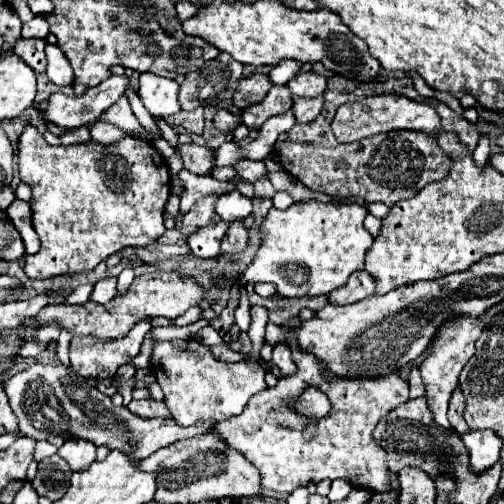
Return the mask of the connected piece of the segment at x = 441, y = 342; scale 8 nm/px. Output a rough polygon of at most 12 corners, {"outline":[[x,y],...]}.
{"outline":[[450,317],[420,363],[424,399],[438,427],[460,371],[486,323]]}

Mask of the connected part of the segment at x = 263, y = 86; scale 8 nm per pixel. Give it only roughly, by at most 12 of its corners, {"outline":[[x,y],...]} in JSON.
{"outline":[[262,73],[240,81],[232,95],[238,109],[262,101],[272,83]]}

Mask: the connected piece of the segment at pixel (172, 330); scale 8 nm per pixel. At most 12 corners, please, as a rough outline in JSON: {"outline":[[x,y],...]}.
{"outline":[[200,319],[186,326],[155,327],[152,337],[159,340],[193,338],[209,325]]}

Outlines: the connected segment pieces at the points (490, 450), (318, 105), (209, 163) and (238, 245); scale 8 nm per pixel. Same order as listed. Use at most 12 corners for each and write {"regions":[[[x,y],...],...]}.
{"regions":[[[492,431],[462,435],[470,473],[500,459],[502,441]],[[292,97],[296,123],[310,123],[320,115],[322,97]],[[180,145],[184,167],[196,175],[212,175],[214,151]],[[240,219],[232,221],[220,251],[238,255],[248,245],[248,231]]]}

